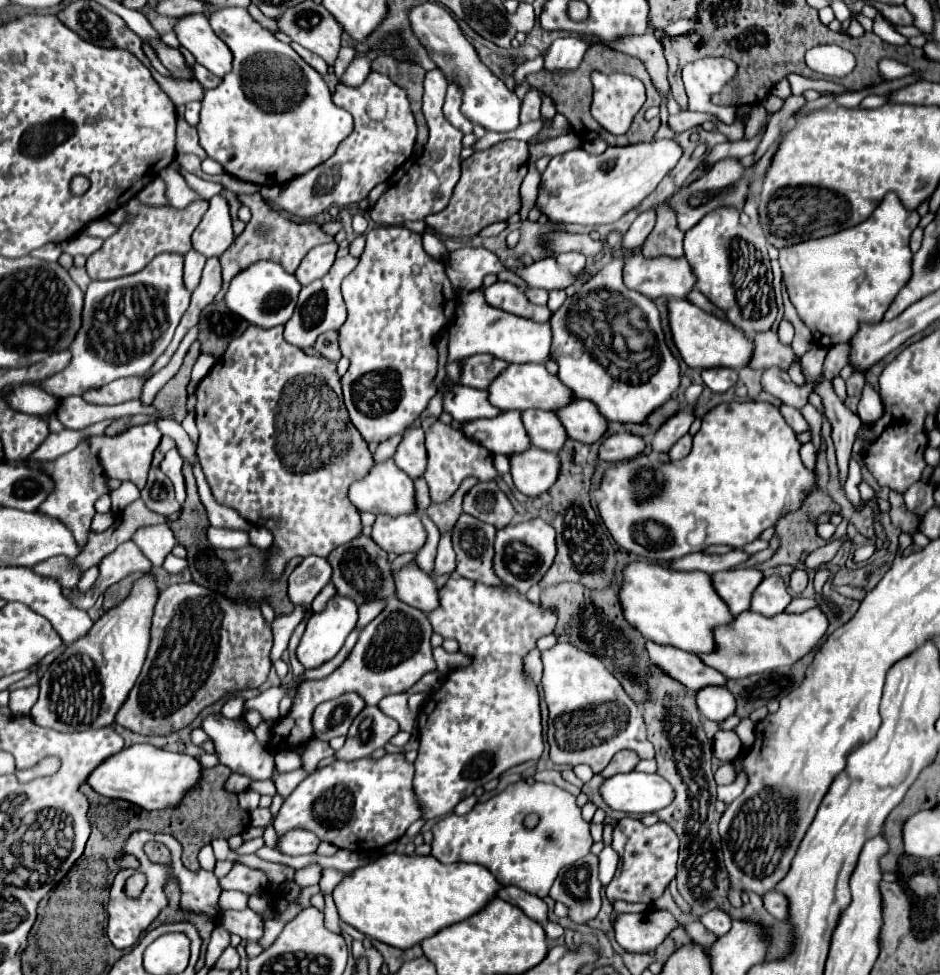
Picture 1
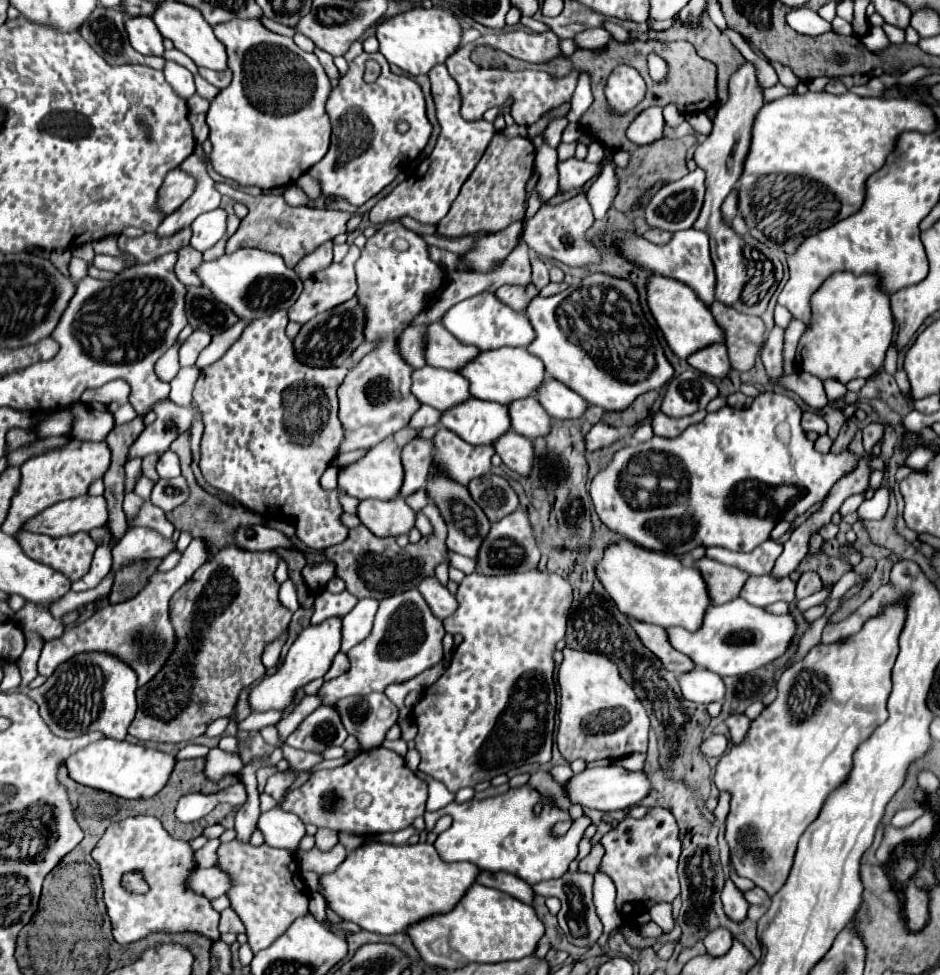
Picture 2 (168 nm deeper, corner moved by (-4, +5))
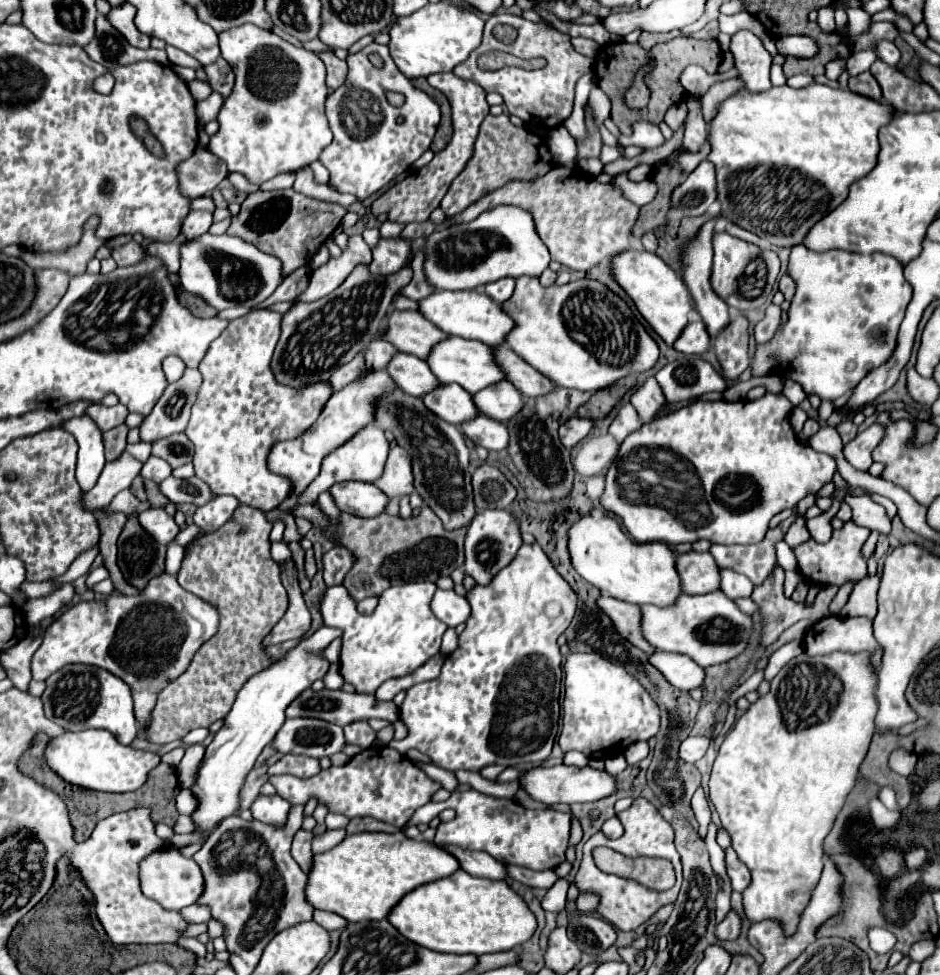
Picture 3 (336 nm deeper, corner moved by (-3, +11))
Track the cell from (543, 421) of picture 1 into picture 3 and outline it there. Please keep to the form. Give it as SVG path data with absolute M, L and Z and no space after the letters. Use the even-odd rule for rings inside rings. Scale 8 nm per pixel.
M506 380L492 384L492 386L484 388L482 392L472 394L472 400L482 414L486 414L498 422L504 422L504 420L510 420L512 416L516 416L518 408L522 406L520 392Z

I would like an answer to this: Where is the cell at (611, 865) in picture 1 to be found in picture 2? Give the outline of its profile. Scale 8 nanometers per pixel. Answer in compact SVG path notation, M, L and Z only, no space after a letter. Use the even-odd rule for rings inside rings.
M595 872L595 886L593 886L593 902L597 906L597 914L605 926L607 936L623 924L621 914L615 910L615 884L605 872Z

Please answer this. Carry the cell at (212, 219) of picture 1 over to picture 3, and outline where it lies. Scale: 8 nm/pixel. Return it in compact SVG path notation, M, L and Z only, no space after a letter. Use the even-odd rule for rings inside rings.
M192 210L192 212L184 218L184 222L182 222L182 234L192 240L194 236L200 236L202 232L206 232L210 226L212 226L212 214L210 214L210 212Z

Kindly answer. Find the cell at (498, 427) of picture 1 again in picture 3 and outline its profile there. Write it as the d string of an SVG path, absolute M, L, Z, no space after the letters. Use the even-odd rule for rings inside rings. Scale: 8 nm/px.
M440 384L438 388L426 392L422 400L436 416L454 426L478 416L472 396L466 394L466 390L462 390L458 384Z

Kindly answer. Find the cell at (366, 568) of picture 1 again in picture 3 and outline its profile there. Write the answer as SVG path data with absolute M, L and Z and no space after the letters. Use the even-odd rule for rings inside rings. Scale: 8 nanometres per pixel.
M422 506L422 512L414 518L408 518L408 520L394 518L388 514L374 516L374 518L360 518L360 516L342 514L342 540L338 540L338 544L352 550L356 556L356 564L346 574L342 584L348 590L348 594L356 602L360 602L368 596L380 596L386 588L396 586L396 584L424 582L424 580L436 582L440 576L450 576L456 568L464 566L464 534L466 534L466 528L446 530L442 526L440 518L428 506Z

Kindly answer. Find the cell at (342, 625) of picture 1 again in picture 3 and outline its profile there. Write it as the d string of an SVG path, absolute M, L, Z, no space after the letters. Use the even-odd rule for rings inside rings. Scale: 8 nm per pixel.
M322 626L310 638L300 640L300 644L292 648L278 664L272 664L270 668L258 672L242 686L232 710L224 718L222 728L214 734L212 742L206 746L204 758L198 766L198 776L190 788L198 800L196 810L190 814L192 822L196 824L194 832L206 836L228 816L240 816L240 818L250 816L248 810L240 808L240 798L238 798L244 780L248 772L254 768L254 762L264 750L264 746L272 742L278 728L284 724L286 720L284 710L288 708L288 704L306 688L310 688L314 680L324 678L330 664L326 664L326 660L320 658L320 652L334 638L340 636L342 636L340 628Z

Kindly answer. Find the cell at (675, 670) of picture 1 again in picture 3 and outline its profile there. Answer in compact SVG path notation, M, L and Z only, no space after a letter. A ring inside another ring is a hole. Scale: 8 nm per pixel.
M600 596L596 600L596 606L602 614L606 614L610 620L612 620L612 626L614 630L624 638L628 640L630 644L638 646L640 650L644 652L654 652L654 648L650 648L646 644L646 640L642 640L642 630L638 626L638 608L634 604L628 604L628 602L622 602L622 600L616 600L616 598L610 598L610 596Z

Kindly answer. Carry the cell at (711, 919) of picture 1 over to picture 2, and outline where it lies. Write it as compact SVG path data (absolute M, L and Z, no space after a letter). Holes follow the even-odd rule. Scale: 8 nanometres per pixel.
M719 926L719 928L713 928L705 938L703 938L703 944L707 948L707 952L711 952L711 956L719 956L719 954L725 954L729 948L731 948L731 942L733 942L733 936L727 928Z

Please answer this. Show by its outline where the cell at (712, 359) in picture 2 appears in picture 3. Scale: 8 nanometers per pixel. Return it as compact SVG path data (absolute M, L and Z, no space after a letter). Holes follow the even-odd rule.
M688 322L680 332L674 348L682 354L704 354L710 348L710 336L702 322Z

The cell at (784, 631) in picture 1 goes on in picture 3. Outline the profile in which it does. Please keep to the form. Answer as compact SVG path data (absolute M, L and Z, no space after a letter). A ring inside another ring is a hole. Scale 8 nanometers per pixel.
M720 590L702 596L680 594L678 600L666 608L644 604L640 606L640 614L642 634L650 646L656 650L686 654L702 668L722 664L738 656L748 646L748 640L752 636L752 618L738 612L734 600L722 596Z

